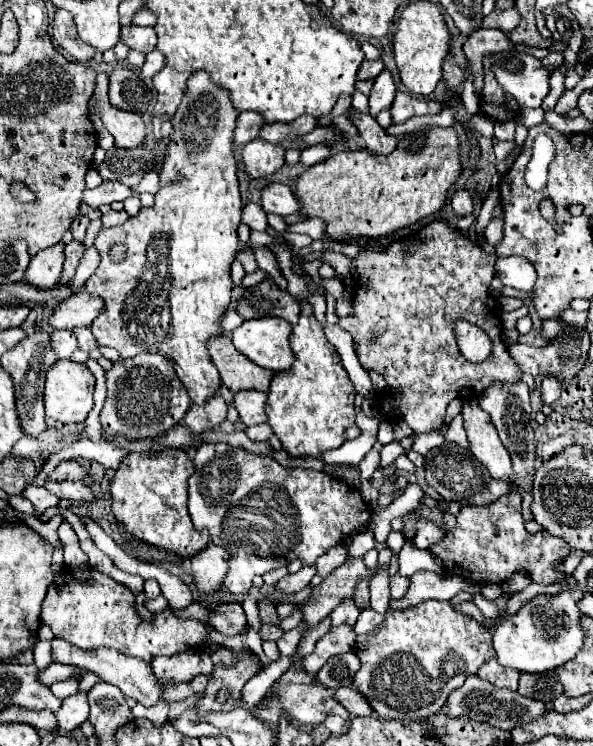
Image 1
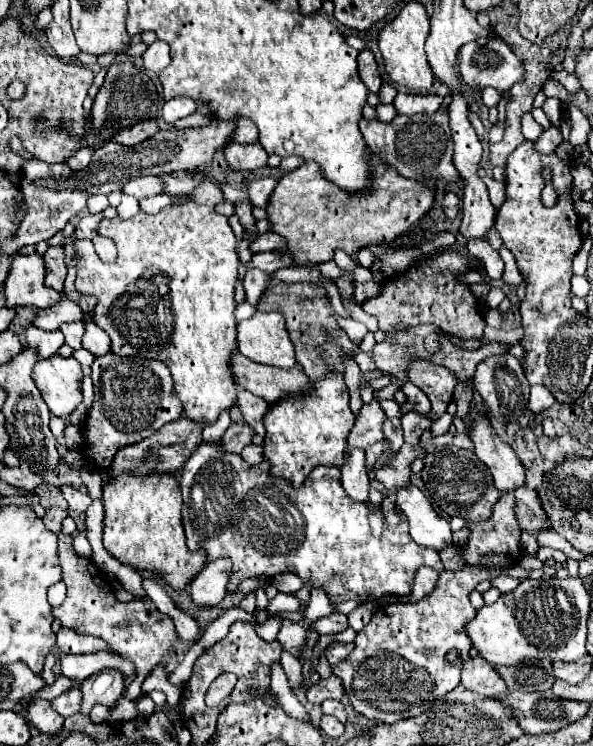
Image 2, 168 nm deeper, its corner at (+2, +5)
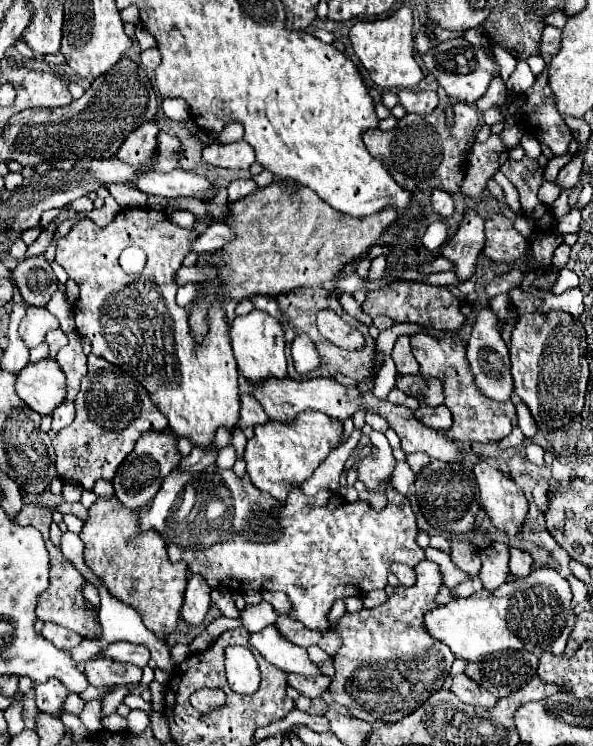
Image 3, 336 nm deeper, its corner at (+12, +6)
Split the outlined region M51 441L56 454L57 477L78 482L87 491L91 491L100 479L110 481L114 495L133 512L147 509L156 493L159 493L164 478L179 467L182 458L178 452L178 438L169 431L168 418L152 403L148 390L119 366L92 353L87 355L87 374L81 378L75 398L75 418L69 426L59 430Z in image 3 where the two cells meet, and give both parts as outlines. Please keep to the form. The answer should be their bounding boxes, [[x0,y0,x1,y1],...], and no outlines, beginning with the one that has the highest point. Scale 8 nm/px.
[[52,354,168,491],[110,429,182,512]]

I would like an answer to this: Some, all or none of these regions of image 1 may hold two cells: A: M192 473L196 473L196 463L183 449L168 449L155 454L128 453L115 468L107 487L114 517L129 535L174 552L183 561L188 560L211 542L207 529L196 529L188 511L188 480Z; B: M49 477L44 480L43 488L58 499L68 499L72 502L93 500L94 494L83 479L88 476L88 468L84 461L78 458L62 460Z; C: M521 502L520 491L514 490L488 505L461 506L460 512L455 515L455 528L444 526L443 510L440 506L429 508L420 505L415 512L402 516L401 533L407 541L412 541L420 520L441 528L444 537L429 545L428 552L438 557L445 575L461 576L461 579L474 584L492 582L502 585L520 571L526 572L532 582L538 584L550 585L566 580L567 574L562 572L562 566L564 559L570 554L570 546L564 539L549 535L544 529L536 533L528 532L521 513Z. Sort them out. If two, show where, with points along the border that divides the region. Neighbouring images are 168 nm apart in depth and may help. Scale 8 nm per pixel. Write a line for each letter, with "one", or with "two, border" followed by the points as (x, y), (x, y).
A: one
B: two, border (49, 478), (66, 479), (82, 481)
C: one

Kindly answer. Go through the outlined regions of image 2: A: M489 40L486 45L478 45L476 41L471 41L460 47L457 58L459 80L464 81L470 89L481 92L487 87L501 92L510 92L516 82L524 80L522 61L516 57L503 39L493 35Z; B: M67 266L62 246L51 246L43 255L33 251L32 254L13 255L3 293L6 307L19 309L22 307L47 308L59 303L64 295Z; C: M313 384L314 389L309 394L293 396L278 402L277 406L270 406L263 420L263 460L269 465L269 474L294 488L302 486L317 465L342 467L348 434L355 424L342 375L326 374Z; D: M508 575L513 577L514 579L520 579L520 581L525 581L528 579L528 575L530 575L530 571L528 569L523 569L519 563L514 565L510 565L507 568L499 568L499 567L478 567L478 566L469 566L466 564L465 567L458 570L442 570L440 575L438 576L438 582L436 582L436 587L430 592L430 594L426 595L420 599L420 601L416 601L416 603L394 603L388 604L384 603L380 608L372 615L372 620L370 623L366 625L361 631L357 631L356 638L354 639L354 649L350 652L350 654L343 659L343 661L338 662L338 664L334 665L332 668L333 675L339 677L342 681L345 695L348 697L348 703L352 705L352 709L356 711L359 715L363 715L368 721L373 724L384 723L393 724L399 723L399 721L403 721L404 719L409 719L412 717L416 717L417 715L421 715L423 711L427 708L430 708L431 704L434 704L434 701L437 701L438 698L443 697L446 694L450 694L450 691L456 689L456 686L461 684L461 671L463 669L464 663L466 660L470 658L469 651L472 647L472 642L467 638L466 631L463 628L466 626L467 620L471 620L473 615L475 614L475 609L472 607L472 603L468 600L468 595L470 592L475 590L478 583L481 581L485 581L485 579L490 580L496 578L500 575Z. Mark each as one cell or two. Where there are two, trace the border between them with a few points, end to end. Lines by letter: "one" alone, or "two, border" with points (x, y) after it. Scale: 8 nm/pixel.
A: one
B: two, border (43, 255), (42, 262), (45, 267), (44, 282), (61, 295)
C: one
D: one

